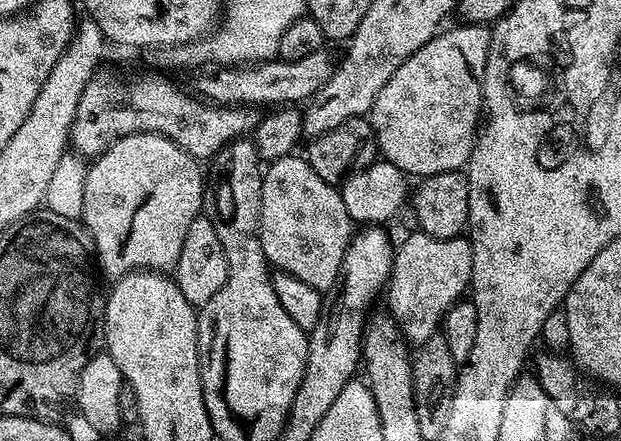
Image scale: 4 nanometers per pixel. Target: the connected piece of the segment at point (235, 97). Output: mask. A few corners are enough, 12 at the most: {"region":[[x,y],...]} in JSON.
{"region":[[328,49],[197,70],[195,94],[222,107],[300,105],[336,72]]}

